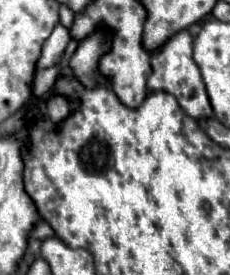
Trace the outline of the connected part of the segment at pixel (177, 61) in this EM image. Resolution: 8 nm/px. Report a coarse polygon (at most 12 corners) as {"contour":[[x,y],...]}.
{"contour":[[177,32],[151,54],[149,92],[169,92],[191,118],[213,116],[193,36]]}

